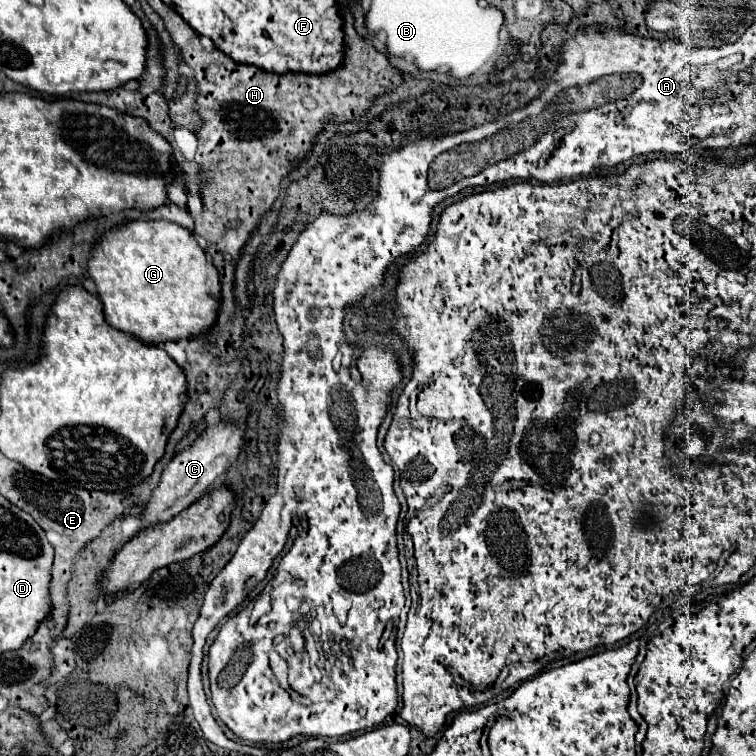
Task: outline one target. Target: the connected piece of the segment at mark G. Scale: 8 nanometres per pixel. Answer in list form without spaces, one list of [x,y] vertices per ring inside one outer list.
[[[136,220],[104,234],[92,250],[88,276],[96,282],[106,320],[112,324],[112,328],[122,330],[144,344],[158,346],[164,342],[190,340],[194,336],[208,334],[222,304],[222,282],[216,266],[198,246],[192,232],[168,220]]]

